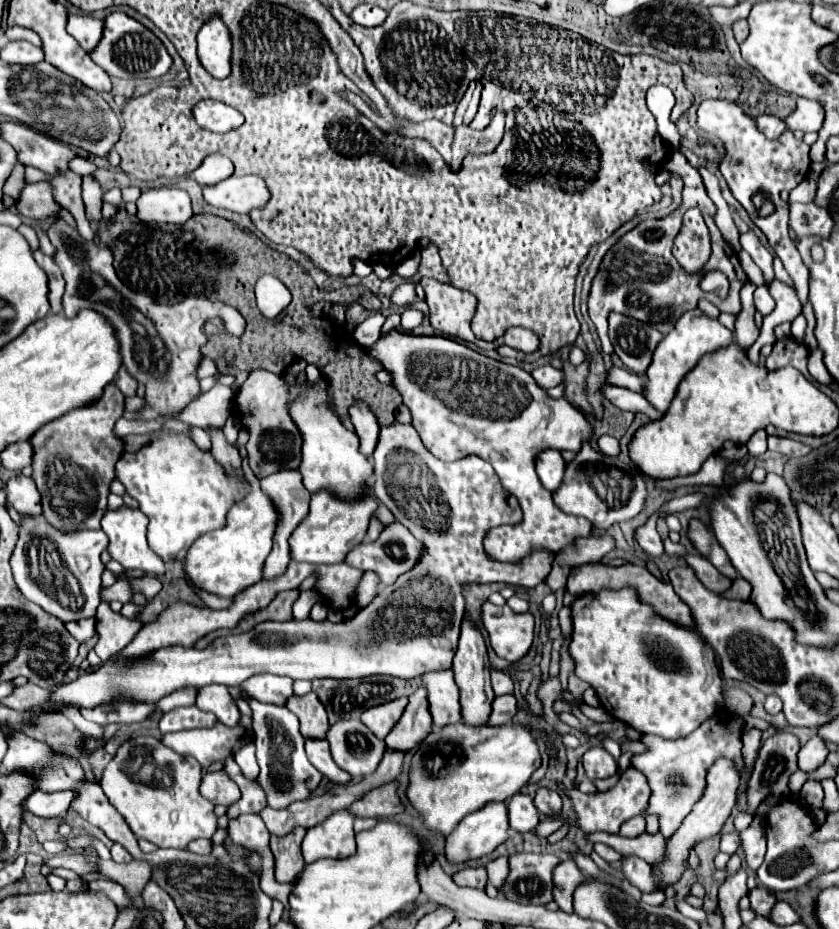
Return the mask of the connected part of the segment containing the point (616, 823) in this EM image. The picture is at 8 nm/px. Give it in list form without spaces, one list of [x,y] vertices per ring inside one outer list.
[[[628,768],[622,778],[618,780],[618,784],[606,792],[594,792],[594,794],[584,794],[578,788],[572,788],[566,792],[566,796],[572,802],[572,812],[574,812],[574,824],[584,830],[584,832],[610,832],[610,834],[618,834],[618,828],[622,822],[642,814],[642,810],[648,804],[648,796],[650,796],[650,786],[646,782],[646,778],[634,770]]]

